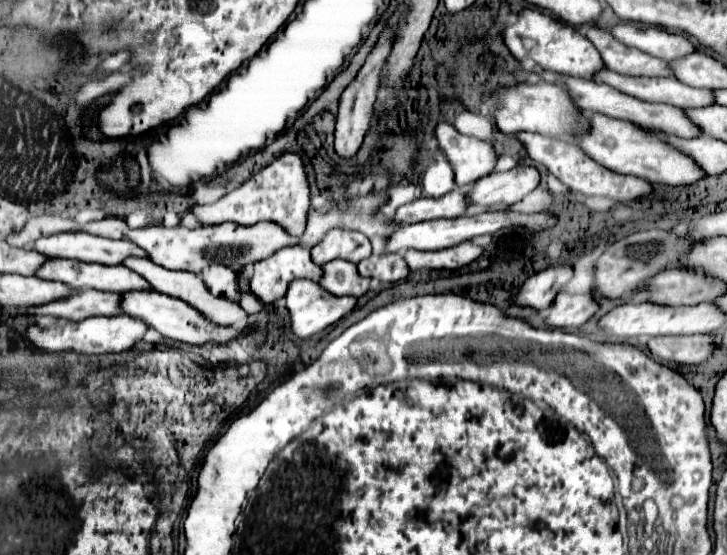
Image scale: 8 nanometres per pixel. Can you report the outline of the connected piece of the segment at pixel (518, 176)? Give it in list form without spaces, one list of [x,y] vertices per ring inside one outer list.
[[[522,164],[522,166],[516,166],[514,170],[508,170],[508,172],[492,172],[474,184],[474,190],[468,194],[470,206],[474,206],[474,208],[486,208],[490,204],[512,206],[512,204],[520,202],[526,194],[530,194],[538,184],[540,184],[540,172],[534,166]]]

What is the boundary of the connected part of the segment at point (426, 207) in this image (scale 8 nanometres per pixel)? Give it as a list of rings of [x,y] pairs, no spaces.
[[[454,190],[440,198],[418,198],[412,204],[404,204],[396,210],[394,220],[398,224],[416,224],[436,218],[456,218],[466,210],[468,210],[468,200],[464,200],[464,192]]]

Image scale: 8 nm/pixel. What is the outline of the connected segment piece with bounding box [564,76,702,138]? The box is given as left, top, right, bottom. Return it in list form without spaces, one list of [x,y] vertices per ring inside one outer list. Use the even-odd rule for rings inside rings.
[[[564,76],[564,86],[568,88],[568,92],[572,94],[574,102],[580,104],[578,108],[586,110],[586,112],[598,112],[610,118],[618,118],[618,120],[628,120],[634,124],[644,124],[644,128],[660,128],[660,132],[668,132],[668,136],[680,136],[680,138],[696,138],[700,136],[700,128],[696,128],[692,124],[692,120],[688,120],[688,116],[684,116],[686,110],[670,106],[670,104],[650,104],[638,98],[632,98],[608,84],[600,84],[594,80],[584,80],[584,78],[566,78]]]

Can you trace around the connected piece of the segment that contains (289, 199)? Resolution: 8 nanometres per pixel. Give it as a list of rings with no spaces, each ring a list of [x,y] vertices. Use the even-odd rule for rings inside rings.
[[[282,154],[270,166],[256,172],[250,180],[246,180],[236,190],[228,192],[214,204],[206,206],[192,206],[192,214],[202,224],[222,224],[222,222],[236,222],[240,226],[250,226],[260,220],[270,220],[282,224],[282,228],[290,236],[300,236],[306,226],[306,214],[310,206],[310,186],[304,162],[298,154]]]

